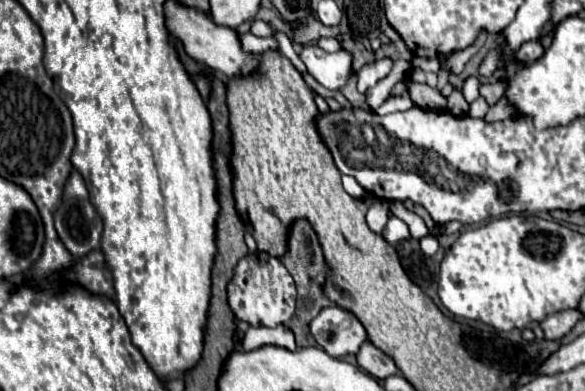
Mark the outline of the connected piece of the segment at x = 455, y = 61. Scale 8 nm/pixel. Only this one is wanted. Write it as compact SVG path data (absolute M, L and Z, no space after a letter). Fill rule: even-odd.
M482 29L472 47L468 47L468 49L453 53L446 63L443 63L442 65L440 64L440 68L453 68L456 74L462 73L468 60L470 60L485 44L487 36L488 33L486 30Z

